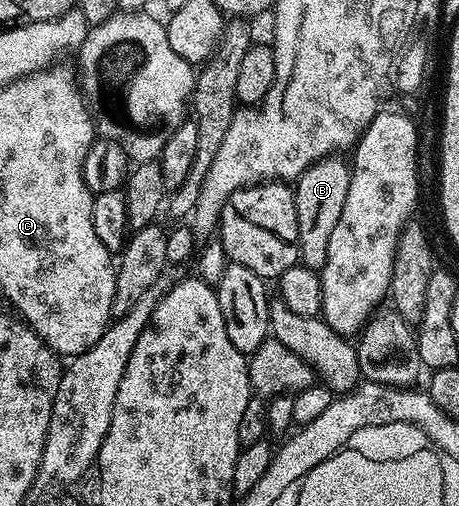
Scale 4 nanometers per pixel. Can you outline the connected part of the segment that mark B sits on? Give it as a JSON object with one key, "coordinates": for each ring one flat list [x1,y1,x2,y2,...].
{"coordinates":[[341,156,320,158,311,168,307,168,295,180,292,187,295,200,295,216,299,220,300,265,320,271,327,260,327,243,331,240,331,231,339,216,343,216,343,203,347,200,347,188,351,184,350,163]]}

